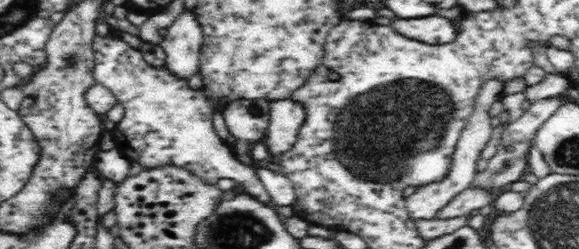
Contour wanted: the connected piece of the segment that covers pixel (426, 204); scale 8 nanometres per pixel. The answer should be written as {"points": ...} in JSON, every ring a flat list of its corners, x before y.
{"points":[[495,74,484,78,484,82,480,84,480,88,478,88,478,92,474,96,472,112,457,141,449,175,439,183,418,187,417,191,406,199,406,210,408,219,411,222,416,223,418,220,438,220,442,209,446,208,457,194,464,193,473,184,473,180,477,175,476,165,480,159,480,152,484,150,486,143,490,140,490,136,492,136,493,128,490,123,490,120,492,120,492,117,490,117,490,108,492,108,494,102,498,102,505,95,505,82,506,80,502,80,499,76,495,76]]}

